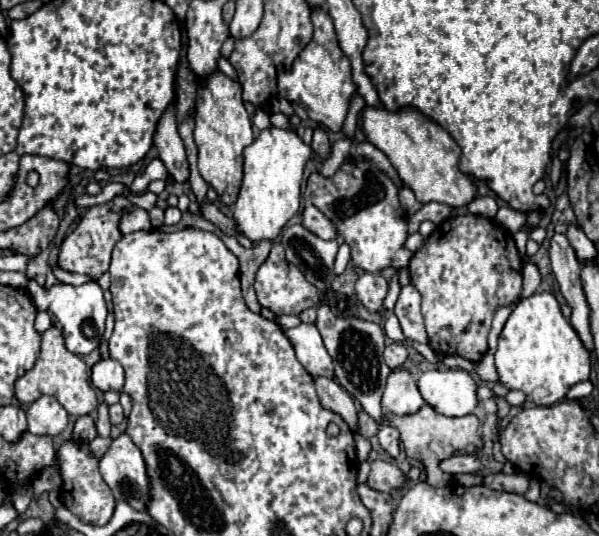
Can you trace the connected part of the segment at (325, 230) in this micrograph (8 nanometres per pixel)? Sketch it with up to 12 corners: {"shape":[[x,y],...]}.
{"shape":[[312,204],[302,226],[322,240],[338,238],[334,224]]}

